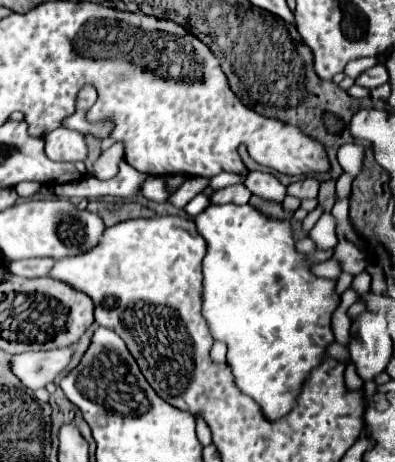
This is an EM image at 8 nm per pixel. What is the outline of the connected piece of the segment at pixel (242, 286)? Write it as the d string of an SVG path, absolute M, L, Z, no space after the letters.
M246 203L246 205L210 205L194 221L196 221L198 233L206 239L206 245L208 245L204 261L202 261L202 277L204 277L204 283L202 283L202 315L208 323L208 329L210 329L214 341L222 341L222 343L228 345L226 357L228 357L228 365L232 369L236 387L260 405L260 409L262 409L264 417L268 417L268 421L276 421L280 417L286 417L286 413L290 413L296 407L296 397L300 395L304 381L308 381L308 373L312 369L316 369L316 365L320 365L328 359L326 349L332 343L332 313L338 309L338 301L340 301L340 295L336 293L336 281L316 277L312 273L314 261L310 261L306 253L300 253L296 249L294 229L292 229L290 221L268 217L268 215L260 213L256 207L252 207L250 203Z

